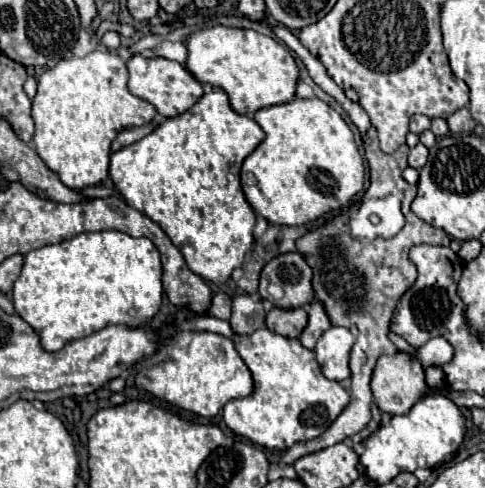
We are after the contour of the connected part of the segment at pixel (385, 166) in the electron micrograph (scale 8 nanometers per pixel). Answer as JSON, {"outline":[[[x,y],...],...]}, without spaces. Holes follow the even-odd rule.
{"outline":[[[371,128],[365,140],[365,156],[369,162],[371,186],[356,205],[353,203],[350,206],[349,218],[337,216],[329,220],[325,226],[311,230],[297,240],[297,250],[305,256],[305,260],[313,268],[315,298],[325,304],[325,310],[335,326],[349,328],[357,339],[349,359],[351,380],[353,380],[349,406],[321,436],[293,444],[281,456],[279,462],[283,464],[293,464],[297,458],[305,454],[333,446],[367,426],[367,422],[371,420],[369,406],[373,402],[373,394],[371,394],[373,368],[383,354],[397,352],[395,344],[387,338],[389,320],[395,310],[395,302],[399,300],[399,294],[403,294],[403,290],[407,290],[417,278],[417,268],[409,260],[409,248],[415,244],[449,246],[451,242],[451,238],[441,228],[435,228],[419,220],[411,212],[411,202],[417,196],[417,186],[409,186],[401,178],[401,172],[407,168],[407,154],[409,154],[407,144],[399,146],[399,150],[395,150],[393,154],[383,154],[379,150],[377,132]],[[375,192],[386,192],[386,195],[375,198]]]}

